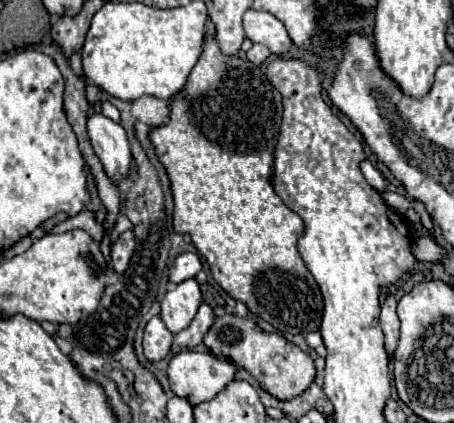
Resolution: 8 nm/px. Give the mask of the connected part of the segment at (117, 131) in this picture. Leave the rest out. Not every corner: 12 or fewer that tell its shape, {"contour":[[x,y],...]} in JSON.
{"contour":[[104,114],[86,126],[96,156],[118,182],[132,162],[124,128]]}

